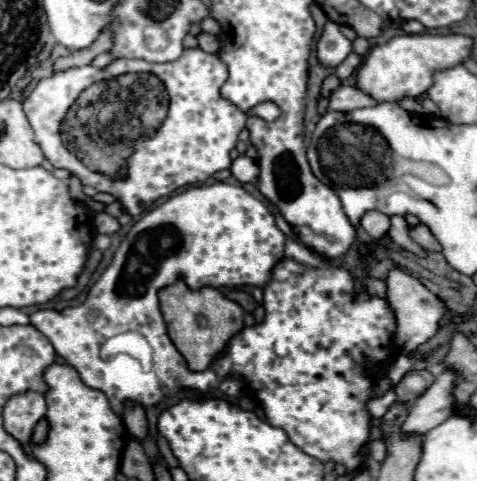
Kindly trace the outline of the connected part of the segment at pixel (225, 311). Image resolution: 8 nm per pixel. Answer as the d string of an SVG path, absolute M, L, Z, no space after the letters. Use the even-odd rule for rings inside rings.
M176 282L158 292L160 312L168 326L168 334L176 350L184 356L188 368L192 372L208 370L212 360L224 354L228 340L236 336L244 328L244 310L222 296L216 288L190 290L184 282Z

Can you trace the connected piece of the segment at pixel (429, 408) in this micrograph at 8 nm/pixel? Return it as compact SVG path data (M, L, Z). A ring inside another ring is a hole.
M444 370L438 380L416 400L400 432L402 436L422 436L454 412L454 398L450 396L450 384L454 384L454 372Z

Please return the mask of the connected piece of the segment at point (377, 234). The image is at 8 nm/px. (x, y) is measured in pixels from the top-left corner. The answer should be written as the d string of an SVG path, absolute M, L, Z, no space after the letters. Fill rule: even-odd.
M370 210L366 212L366 216L362 218L360 226L374 238L374 240L380 240L388 228L390 228L390 218L384 214L384 212L378 212L378 210Z

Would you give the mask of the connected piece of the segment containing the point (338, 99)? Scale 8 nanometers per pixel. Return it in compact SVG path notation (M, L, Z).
M338 86L330 94L328 110L332 110L332 112L352 112L352 110L374 106L374 104L376 104L376 100L372 100L368 94L360 92L358 88L354 88L354 86Z

